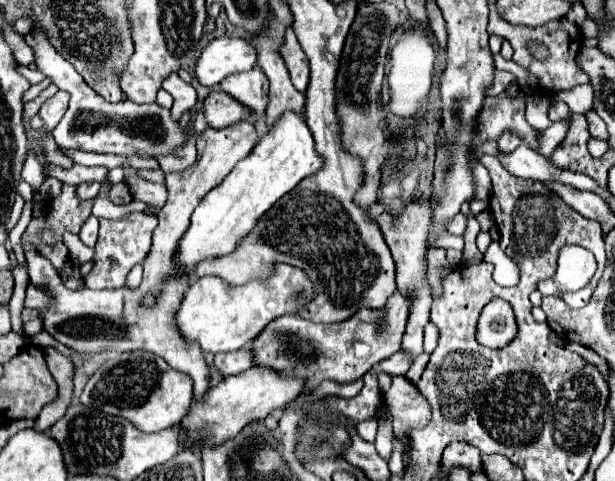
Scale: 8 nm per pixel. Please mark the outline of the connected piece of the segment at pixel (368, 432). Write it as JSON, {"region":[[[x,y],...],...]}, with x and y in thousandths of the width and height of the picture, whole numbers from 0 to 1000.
{"region":[[[611,871],[589,875],[579,892],[582,892],[582,904],[585,904],[592,917],[608,917],[608,909],[611,909]]]}

